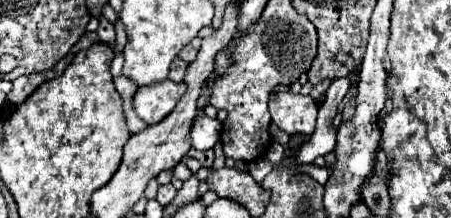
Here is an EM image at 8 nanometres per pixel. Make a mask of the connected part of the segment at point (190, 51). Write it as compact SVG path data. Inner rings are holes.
M197 37L197 39L193 39L181 53L179 53L179 57L185 61L185 63L191 63L195 57L197 57L197 51L199 51L199 45L201 45L201 37Z

